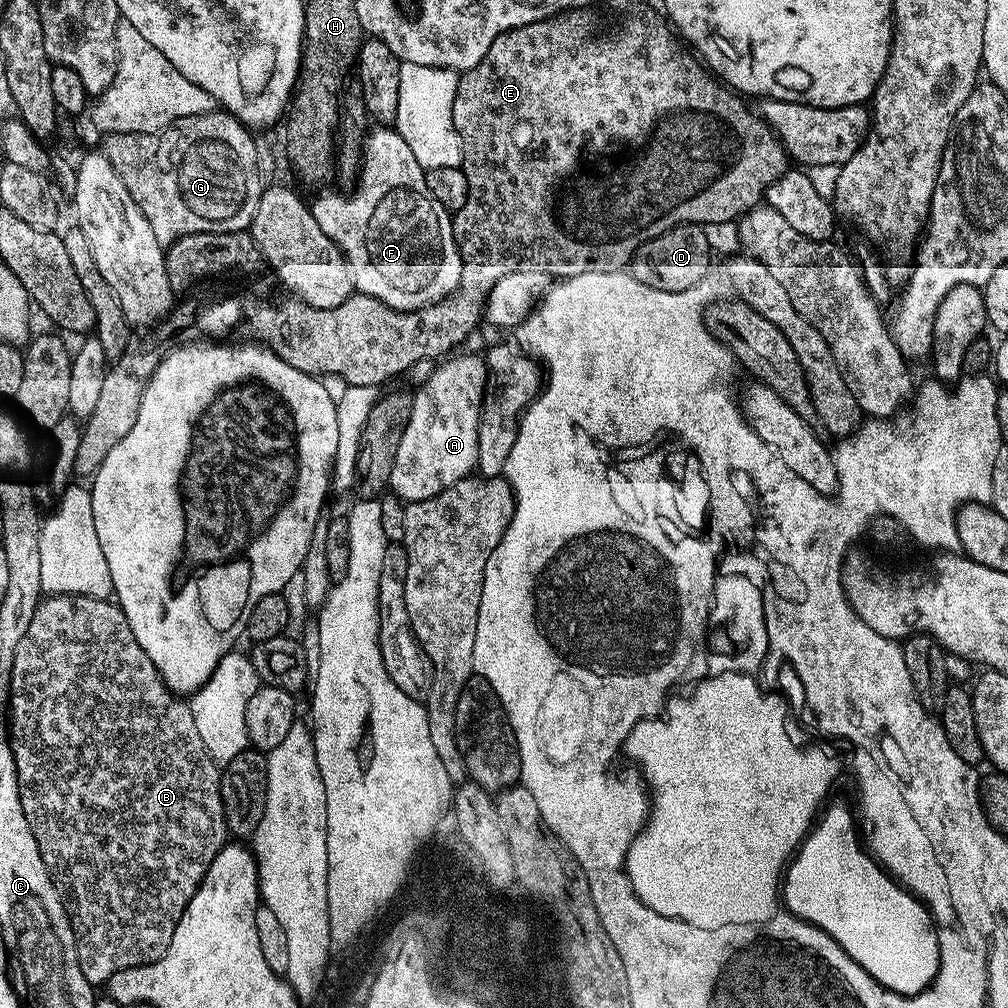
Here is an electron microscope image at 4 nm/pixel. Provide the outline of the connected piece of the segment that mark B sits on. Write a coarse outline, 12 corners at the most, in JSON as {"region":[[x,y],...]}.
{"region":[[45,595],[10,743],[95,981],[166,954],[221,769],[119,604]]}

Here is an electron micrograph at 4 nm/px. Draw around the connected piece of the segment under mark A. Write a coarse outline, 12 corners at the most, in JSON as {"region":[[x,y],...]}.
{"region":[[483,355],[437,363],[388,479],[434,498],[480,462]]}

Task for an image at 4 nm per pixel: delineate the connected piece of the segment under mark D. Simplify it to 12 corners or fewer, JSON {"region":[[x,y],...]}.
{"region":[[679,224],[632,255],[630,275],[659,292],[705,283],[712,244]]}

